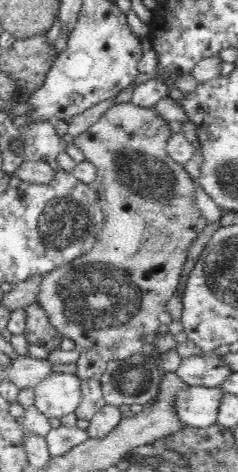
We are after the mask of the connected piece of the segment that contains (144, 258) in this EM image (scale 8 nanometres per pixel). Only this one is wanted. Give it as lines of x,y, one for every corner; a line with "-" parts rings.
126,102
112,104
95,123
80,135
74,137
70,145
70,148
77,152
82,159
92,163
97,168
96,180
91,184
91,187
97,192
99,205
105,214
105,223
92,250
86,251
86,254
75,258
72,263
58,267
57,270
48,273
48,276
44,277
42,292
38,296
38,304
42,305
42,309
46,311
46,315
50,319
50,325
58,330
62,337
72,339
75,347
79,350
98,352
106,362
127,359
134,354
143,354
144,338
147,335
152,336
158,331
161,324
158,317
165,312
169,300
177,291
192,242
196,240
196,236
204,230
204,227
209,224
206,218
202,216
197,205
198,193
194,189
192,177
184,169
184,166
176,163
168,154
167,144
172,133
170,123
165,118
162,118
154,107
144,108
136,106
132,102

